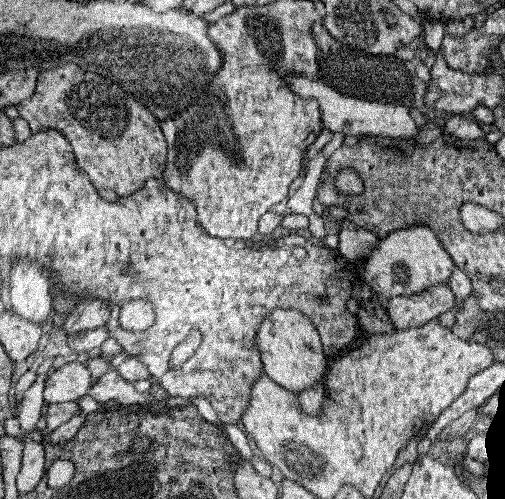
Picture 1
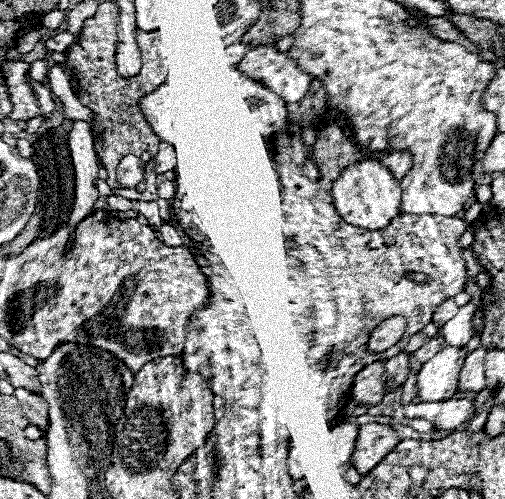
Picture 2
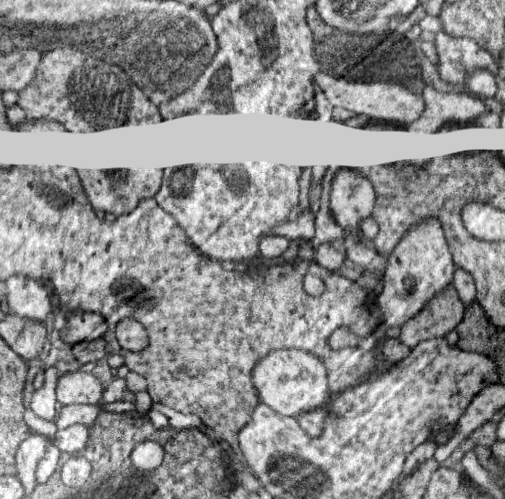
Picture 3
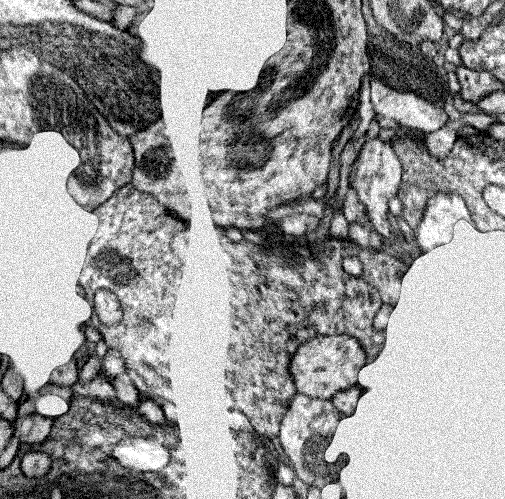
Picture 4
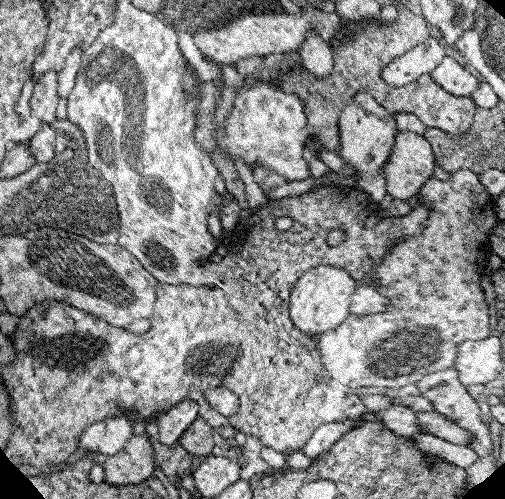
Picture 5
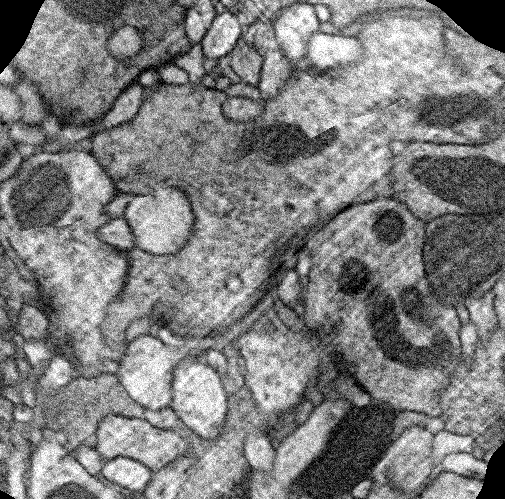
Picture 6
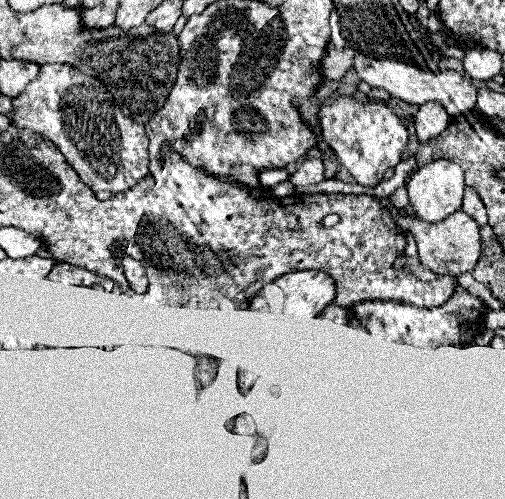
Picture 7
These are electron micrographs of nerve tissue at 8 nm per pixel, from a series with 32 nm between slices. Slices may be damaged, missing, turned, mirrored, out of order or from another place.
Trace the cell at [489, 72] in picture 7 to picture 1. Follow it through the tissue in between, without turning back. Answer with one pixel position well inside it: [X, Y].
[485, 115]

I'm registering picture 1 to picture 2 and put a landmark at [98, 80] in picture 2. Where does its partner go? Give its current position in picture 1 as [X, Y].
[459, 175]

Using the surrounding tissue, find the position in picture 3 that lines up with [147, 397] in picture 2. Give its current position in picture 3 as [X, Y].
[135, 111]

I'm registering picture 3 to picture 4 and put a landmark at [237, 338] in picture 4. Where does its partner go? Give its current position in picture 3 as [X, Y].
[203, 355]

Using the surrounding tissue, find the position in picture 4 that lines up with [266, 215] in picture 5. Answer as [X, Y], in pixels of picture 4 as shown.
[339, 250]

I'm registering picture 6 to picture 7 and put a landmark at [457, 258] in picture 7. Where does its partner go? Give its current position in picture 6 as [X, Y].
[133, 370]

